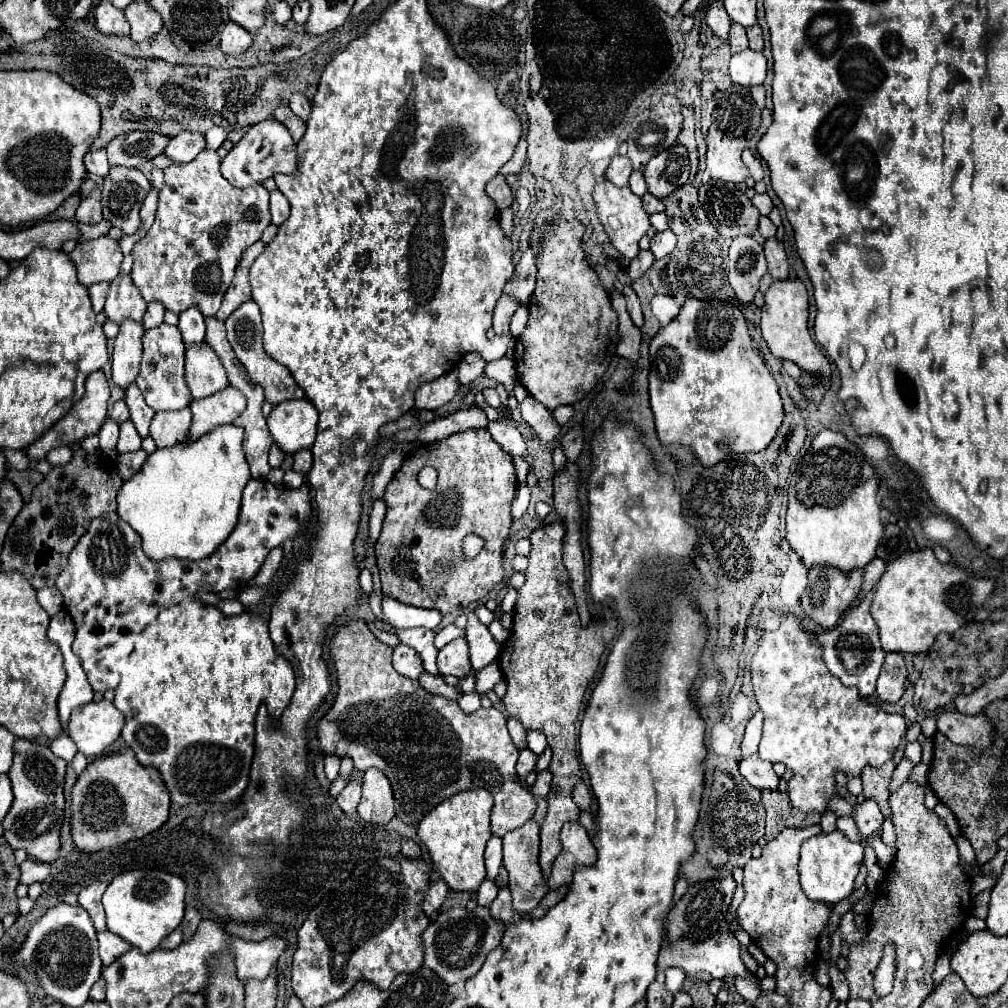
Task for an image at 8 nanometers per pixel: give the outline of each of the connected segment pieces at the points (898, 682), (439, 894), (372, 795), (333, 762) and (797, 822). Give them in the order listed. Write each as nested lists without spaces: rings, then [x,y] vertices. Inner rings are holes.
[[[889,652],[877,678],[877,696],[885,702],[897,702],[903,696],[907,668],[901,652]]]
[[[443,880],[429,882],[429,888],[427,888],[427,892],[423,896],[423,902],[421,902],[421,908],[427,914],[427,918],[435,918],[435,914],[439,912],[447,892],[449,892],[449,886]]]
[[[369,768],[363,776],[363,798],[357,808],[365,822],[387,824],[395,816],[393,792],[385,774],[377,768]]]
[[[325,756],[325,774],[333,782],[339,776],[339,758],[337,756]]]
[[[763,790],[761,800],[767,812],[767,840],[773,840],[785,828],[805,828],[819,824],[821,814],[793,812],[793,808],[789,806],[789,798],[785,798],[785,794],[779,790]]]

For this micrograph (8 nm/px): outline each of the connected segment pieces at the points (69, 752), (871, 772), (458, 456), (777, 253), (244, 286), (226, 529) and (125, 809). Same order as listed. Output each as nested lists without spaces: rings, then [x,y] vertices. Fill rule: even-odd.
[[[62,735],[52,741],[50,749],[57,757],[62,758],[67,763],[70,763],[78,752],[75,743],[68,735]]]
[[[889,760],[885,762],[885,766],[879,766],[879,768],[865,768],[861,772],[861,780],[863,780],[863,794],[867,800],[875,800],[883,812],[885,818],[891,816],[891,810],[889,810],[889,782],[891,782],[891,774],[895,770],[895,760]]]
[[[485,428],[451,434],[445,440],[423,444],[413,450],[405,458],[403,466],[395,472],[383,494],[387,514],[383,520],[383,530],[375,544],[383,594],[417,608],[435,608],[441,614],[465,610],[475,600],[487,596],[505,578],[503,542],[511,526],[511,502],[515,498],[515,490],[517,476],[513,460]],[[423,466],[433,466],[439,472],[439,482],[435,490],[425,490],[417,482],[417,474]],[[471,532],[483,538],[485,546],[473,560],[467,560],[461,556],[461,544],[463,538]]]
[[[777,238],[765,240],[763,248],[765,248],[765,258],[767,258],[769,270],[767,270],[767,276],[761,280],[761,292],[767,292],[771,282],[789,278],[789,264],[787,264],[787,256],[785,256],[783,244]]]
[[[255,242],[253,246],[249,246],[239,264],[237,264],[237,270],[235,270],[235,278],[231,282],[231,286],[227,288],[225,296],[223,296],[223,304],[219,308],[219,312],[215,314],[219,320],[225,320],[233,310],[237,310],[243,302],[251,300],[251,294],[249,294],[249,266],[253,264],[253,260],[257,258],[257,254],[261,254],[263,250],[263,242]]]
[[[219,426],[191,444],[175,444],[171,448],[155,450],[149,454],[147,464],[127,480],[117,494],[117,514],[141,536],[143,550],[153,560],[179,558],[201,560],[213,554],[221,542],[233,532],[241,506],[245,482],[249,482],[249,466],[241,448],[243,430],[239,426]]]
[[[125,748],[121,752],[99,756],[81,772],[73,786],[71,794],[71,834],[73,842],[83,852],[97,852],[103,848],[113,848],[129,842],[133,838],[143,838],[145,834],[151,834],[153,830],[161,828],[169,818],[169,792],[165,788],[165,782],[161,774],[153,766],[141,766],[133,754],[131,748]]]

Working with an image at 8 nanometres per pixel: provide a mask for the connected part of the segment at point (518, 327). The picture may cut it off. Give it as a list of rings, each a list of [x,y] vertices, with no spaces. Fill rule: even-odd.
[[[527,306],[517,308],[517,312],[511,316],[511,326],[509,326],[509,330],[511,330],[511,334],[513,334],[515,338],[521,336],[521,330],[525,330],[525,322],[527,322],[527,318],[529,318],[529,314],[527,314]]]

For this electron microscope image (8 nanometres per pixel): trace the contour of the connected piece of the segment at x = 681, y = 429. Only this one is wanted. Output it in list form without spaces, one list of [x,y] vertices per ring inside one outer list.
[[[687,298],[679,316],[663,326],[649,348],[649,396],[655,406],[655,426],[661,444],[689,446],[703,466],[721,462],[727,452],[761,452],[769,446],[783,422],[783,404],[777,382],[751,346],[751,336],[739,308],[727,302]]]

